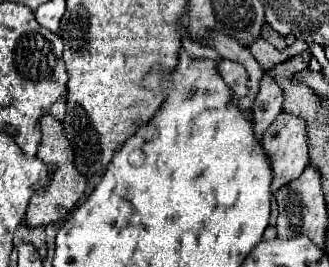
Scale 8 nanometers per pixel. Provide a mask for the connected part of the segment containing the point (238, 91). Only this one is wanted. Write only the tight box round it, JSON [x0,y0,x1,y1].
[217,60,247,98]

